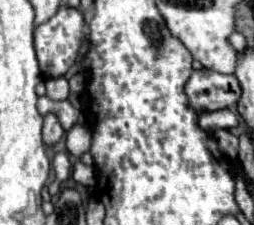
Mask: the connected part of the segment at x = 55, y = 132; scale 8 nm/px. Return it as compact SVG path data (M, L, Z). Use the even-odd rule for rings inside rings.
M53 113L45 115L45 125L43 125L43 141L45 141L45 145L55 145L63 135L65 135L65 131L63 131L57 115L53 115Z

